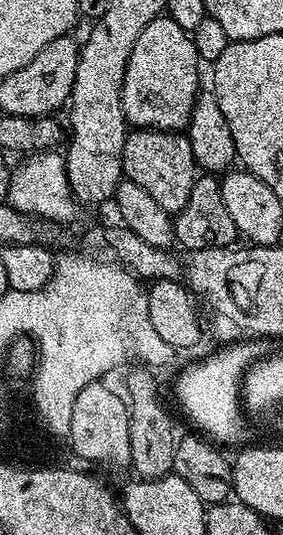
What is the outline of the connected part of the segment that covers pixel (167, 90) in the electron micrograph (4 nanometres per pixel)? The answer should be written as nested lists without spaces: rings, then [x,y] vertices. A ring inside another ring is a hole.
[[[166,16],[154,18],[146,26],[145,32],[137,36],[137,44],[133,44],[133,56],[129,56],[129,64],[125,68],[123,111],[127,117],[128,127],[140,130],[186,131],[195,98],[201,93],[199,66],[201,67],[201,59],[195,47],[194,37],[172,18]]]

